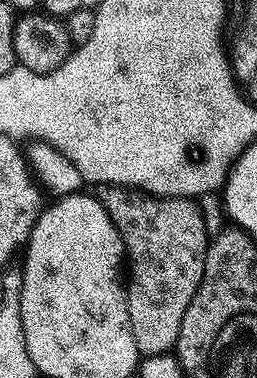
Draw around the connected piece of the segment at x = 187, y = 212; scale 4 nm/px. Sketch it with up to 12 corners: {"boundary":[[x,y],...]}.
{"boundary":[[99,184],[143,357],[173,353],[204,278],[193,199]]}

